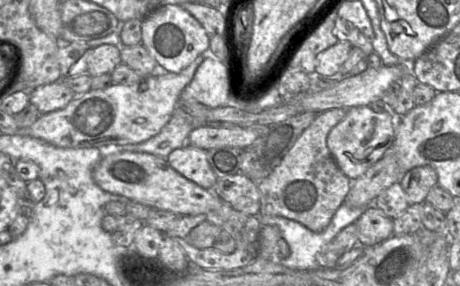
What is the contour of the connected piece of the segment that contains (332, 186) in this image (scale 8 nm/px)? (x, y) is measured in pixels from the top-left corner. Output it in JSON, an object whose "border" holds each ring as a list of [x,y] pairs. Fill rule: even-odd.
{"border":[[[335,108],[317,114],[281,163],[257,184],[260,215],[285,217],[317,233],[329,225],[337,209],[345,202],[353,182],[340,170],[327,146],[329,132],[345,117],[347,110]]]}

